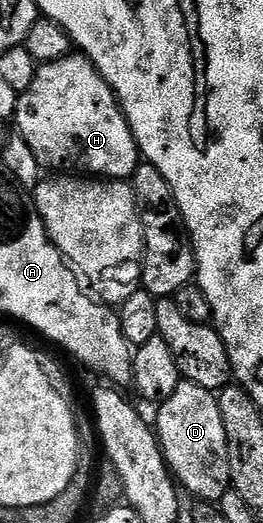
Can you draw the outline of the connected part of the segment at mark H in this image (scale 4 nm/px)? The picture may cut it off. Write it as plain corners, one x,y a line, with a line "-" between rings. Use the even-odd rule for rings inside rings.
85,55
61,57
59,61
39,65
28,91
18,94
17,121
17,132
27,141
28,147
32,147
32,155
36,155
43,170
54,169
50,171
62,175
89,175
94,179
126,181
133,178
139,167
138,144
118,105
118,98

